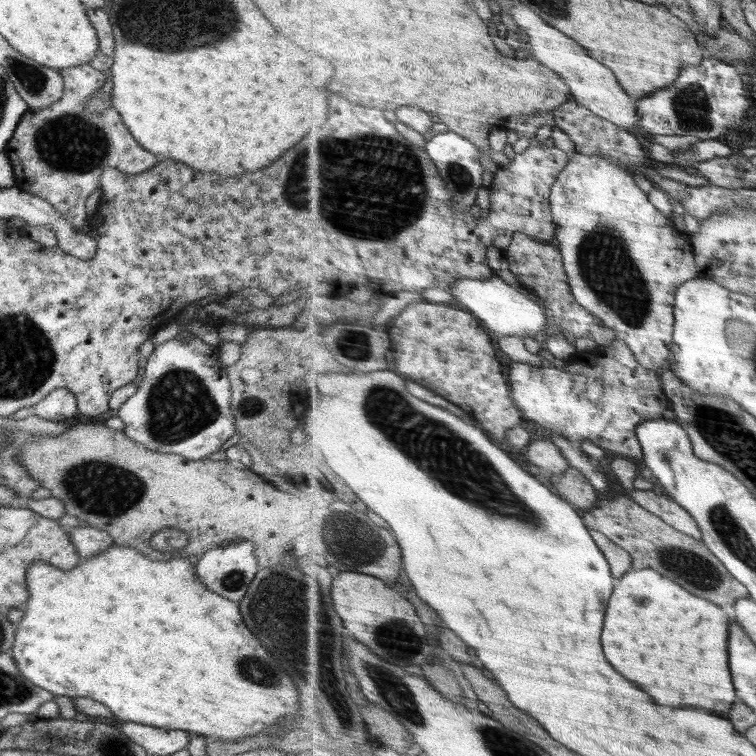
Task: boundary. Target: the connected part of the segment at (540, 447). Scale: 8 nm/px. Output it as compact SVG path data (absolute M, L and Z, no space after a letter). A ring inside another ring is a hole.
M540 437L538 442L534 442L532 438L532 446L528 450L532 463L540 468L548 468L552 474L563 473L571 467L571 462L566 458L563 450L550 439Z

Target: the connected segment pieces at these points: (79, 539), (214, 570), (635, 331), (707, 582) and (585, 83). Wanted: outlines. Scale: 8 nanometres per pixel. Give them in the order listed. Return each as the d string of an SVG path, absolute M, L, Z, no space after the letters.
M76 526L70 528L68 532L81 558L92 558L114 544L113 538L105 530L98 530L92 526L83 528Z
M250 541L223 544L212 550L206 551L198 560L196 577L206 589L222 596L232 602L239 603L246 592L249 584L260 570L259 560L255 557L254 547Z
M577 152L574 158L571 158L565 172L559 176L557 184L553 186L551 202L554 219L558 224L557 238L559 239L559 249L563 252L563 257L566 261L566 270L570 275L570 284L573 286L573 291L575 297L578 298L578 302L581 302L582 306L585 306L588 310L598 315L598 318L601 318L610 328L616 329L619 338L629 344L642 366L658 372L666 370L675 344L674 335L677 324L675 306L677 305L678 291L682 285L685 285L694 278L698 278L701 274L691 235L687 235L686 232L678 230L678 228L671 223L671 218L666 216L664 212L660 212L660 210L650 202L648 193L638 186L633 170L624 165L608 161L608 159L600 156L590 157Z
M626 494L608 499L603 496L594 509L584 512L583 518L589 528L607 534L632 553L634 570L654 568L658 573L674 578L680 586L686 586L686 590L694 590L694 594L702 594L702 598L718 604L734 606L736 602L751 597L749 588L728 571L725 563L703 540L678 530Z
M517 2L509 12L517 22L523 32L526 32L526 40L533 47L532 55L552 70L559 72L568 86L574 92L575 100L582 106L590 108L594 113L626 127L632 132L640 130L640 110L639 101L626 93L626 88L622 87L621 80L617 74L606 63L600 62L588 50L569 34L564 34L558 27L552 26L542 18L531 6Z

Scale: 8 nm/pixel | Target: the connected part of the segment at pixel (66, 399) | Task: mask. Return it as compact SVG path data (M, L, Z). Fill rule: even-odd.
M64 388L53 390L38 404L28 408L30 414L40 418L53 419L54 422L72 422L77 411L77 400L74 394Z

